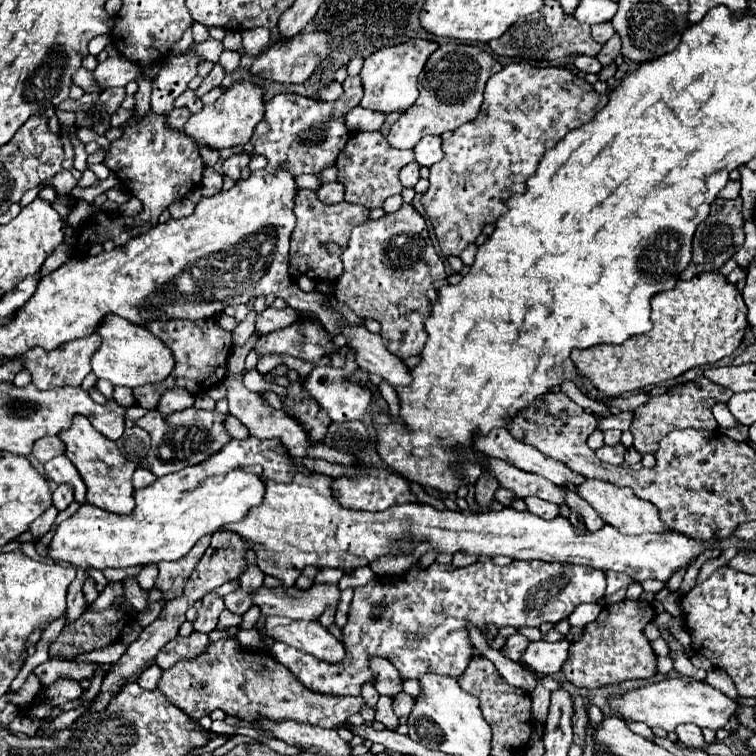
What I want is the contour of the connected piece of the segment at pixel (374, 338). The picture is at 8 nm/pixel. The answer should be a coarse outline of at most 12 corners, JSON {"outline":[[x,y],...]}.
{"outline":[[346,328],[360,368],[410,384],[408,368],[382,346],[380,334]]}

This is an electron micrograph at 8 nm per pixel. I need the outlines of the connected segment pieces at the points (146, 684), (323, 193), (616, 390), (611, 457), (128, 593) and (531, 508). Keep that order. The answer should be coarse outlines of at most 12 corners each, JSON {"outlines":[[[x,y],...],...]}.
{"outlines":[[[150,666],[138,678],[140,688],[154,690],[162,670]],[[340,182],[322,184],[316,196],[324,204],[344,200],[344,186]],[[718,272],[652,298],[648,334],[572,350],[606,396],[740,346],[748,308]],[[622,444],[596,450],[600,462],[622,464],[626,448]],[[136,578],[124,580],[124,596],[136,612],[148,606],[148,592],[138,586]],[[526,498],[528,512],[540,518],[556,518],[560,506],[540,500]]]}

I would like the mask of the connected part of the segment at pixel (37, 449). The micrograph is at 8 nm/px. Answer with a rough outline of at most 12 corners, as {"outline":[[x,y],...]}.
{"outline":[[58,436],[34,444],[34,458],[48,462],[64,454],[66,446]]}

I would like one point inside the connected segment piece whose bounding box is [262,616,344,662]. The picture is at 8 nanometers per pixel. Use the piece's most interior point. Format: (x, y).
(310, 637)

